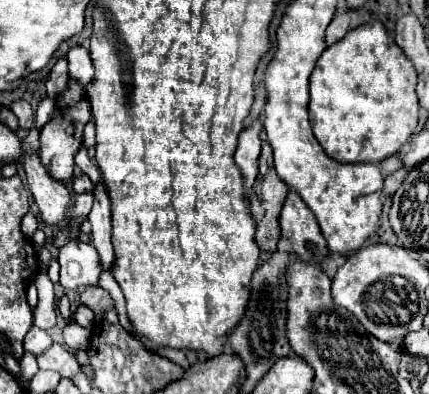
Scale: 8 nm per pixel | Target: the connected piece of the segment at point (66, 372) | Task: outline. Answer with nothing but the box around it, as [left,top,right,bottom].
[37,343,82,378]

